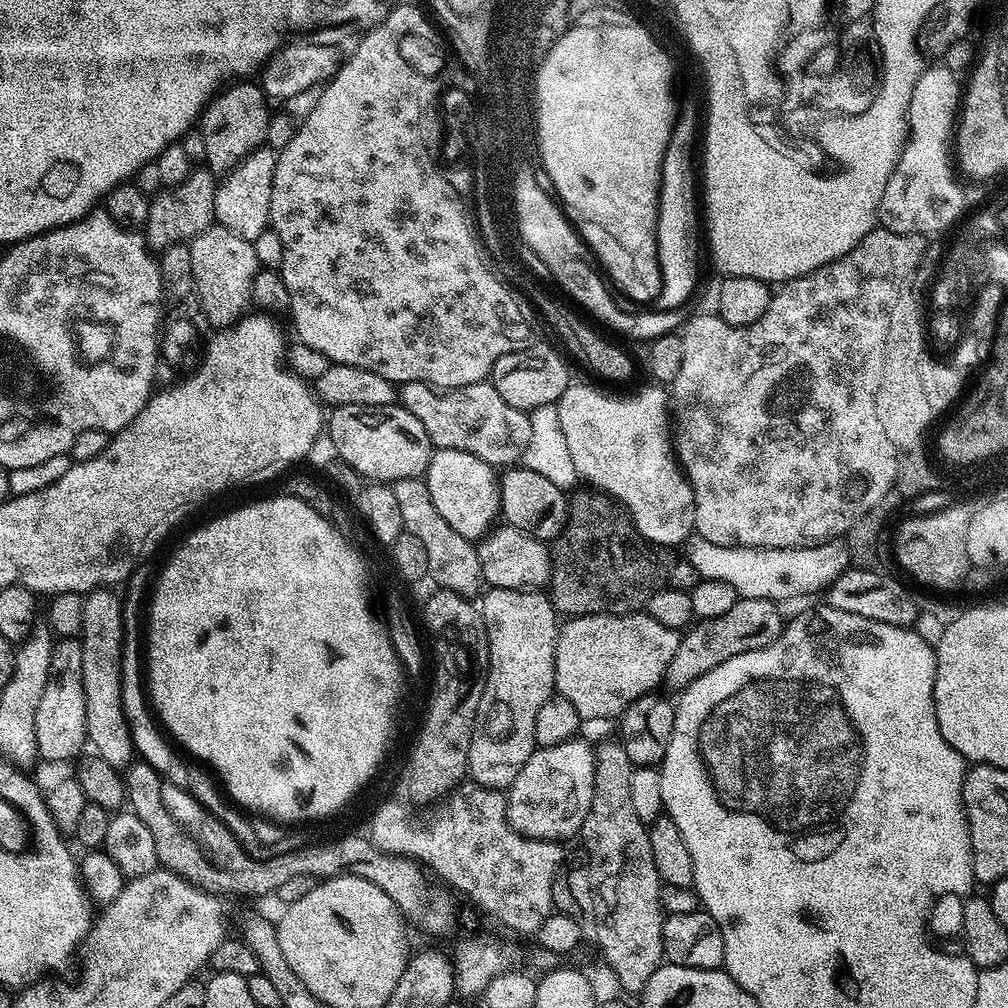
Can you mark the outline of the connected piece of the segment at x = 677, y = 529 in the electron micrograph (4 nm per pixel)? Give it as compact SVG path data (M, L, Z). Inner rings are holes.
M569 383L568 389L561 394L556 409L558 410L558 422L562 422L562 434L566 434L566 446L570 450L570 454L576 459L577 465L584 464L600 464L600 472L592 472L588 476L588 480L593 489L601 492L607 492L613 500L619 502L626 509L632 522L637 530L643 534L649 544L653 546L661 546L660 544L676 544L683 545L689 536L693 535L696 527L696 503L692 497L692 488L688 484L688 477L684 475L684 469L681 468L679 459L674 451L674 440L670 435L670 396L663 387L651 386L652 388L644 388L641 392L636 392L633 396L607 396L604 392L599 392L596 388L591 388L588 384Z

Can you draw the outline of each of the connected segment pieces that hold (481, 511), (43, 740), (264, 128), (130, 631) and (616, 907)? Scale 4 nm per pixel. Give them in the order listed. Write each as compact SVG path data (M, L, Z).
M441 448L432 453L426 483L438 514L442 514L462 538L476 542L492 531L500 516L500 482L493 465L469 452Z
M64 638L52 649L52 665L48 671L46 690L34 714L36 754L43 760L72 760L85 751L86 694L82 690L82 646L76 638Z
M256 82L233 83L212 97L208 107L201 112L198 119L198 129L205 143L202 159L208 163L205 164L207 171L213 174L228 174L254 149L265 147L270 119L268 105L270 105L268 96Z
M147 562L137 564L135 570L128 576L124 588L126 594L124 593L122 598L124 640L121 648L120 681L122 682L122 694L120 697L122 698L123 716L127 720L131 734L133 751L143 763L154 769L163 781L166 781L170 786L172 784L177 788L184 788L188 770L187 763L180 760L179 756L172 750L173 745L159 728L148 703L142 675L142 644L141 641L140 644L138 642L138 606L151 572L152 568Z
M615 739L605 744L596 744L596 765L594 766L594 798L584 819L582 837L588 851L588 872L592 875L592 908L596 911L596 940L606 963L628 992L643 993L646 982L664 960L662 926L666 915L660 909L660 875L654 870L654 850L650 846L648 825L634 814L630 799L630 778L633 764L626 754L624 745Z

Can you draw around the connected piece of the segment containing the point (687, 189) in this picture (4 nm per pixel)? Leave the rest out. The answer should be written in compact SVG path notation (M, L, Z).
M677 119L672 125L672 137L662 162L660 175L660 213L656 237L658 238L658 262L662 274L662 286L654 304L657 309L676 308L693 299L692 291L696 288L696 212L698 216L698 184L692 181L692 147L698 144L696 124L692 120Z

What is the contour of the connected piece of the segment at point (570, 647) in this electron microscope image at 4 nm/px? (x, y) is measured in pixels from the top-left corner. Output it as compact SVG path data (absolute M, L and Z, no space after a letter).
M603 612L565 619L556 634L556 692L572 703L581 721L608 720L611 716L619 718L634 701L649 695L655 689L652 687L663 681L666 666L670 666L670 658L674 658L680 638L681 633L677 629L662 626L662 622L654 622L654 618L647 614L609 616Z

